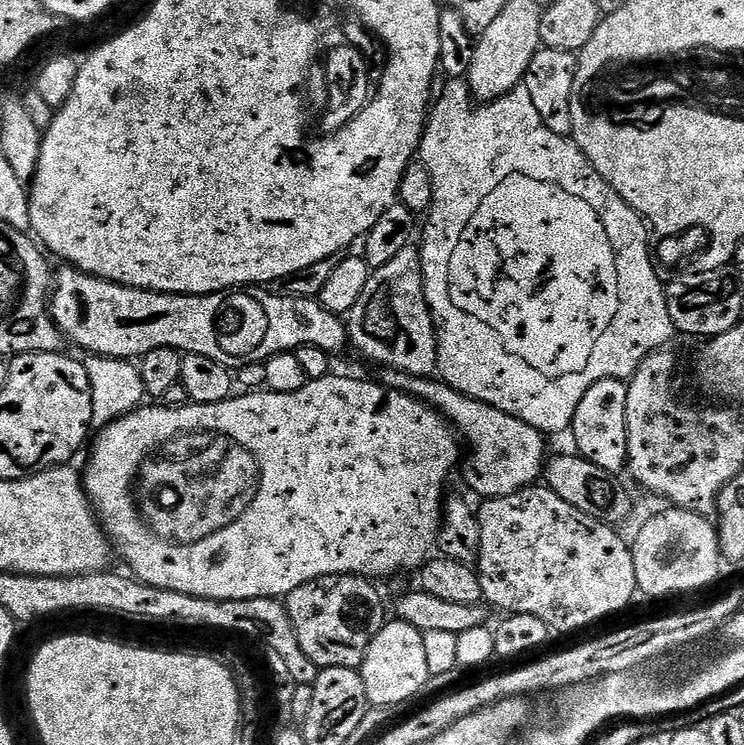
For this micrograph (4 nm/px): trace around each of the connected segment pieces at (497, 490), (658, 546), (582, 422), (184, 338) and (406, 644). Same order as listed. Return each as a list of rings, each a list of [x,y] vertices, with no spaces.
[[[384,368],[382,374],[384,374],[382,383],[385,388],[392,388],[395,392],[404,392],[407,396],[421,400],[428,407],[435,408],[449,424],[455,427],[457,433],[462,434],[467,448],[466,464],[468,460],[468,469],[464,472],[464,480],[468,483],[469,490],[477,492],[480,498],[484,500],[506,498],[510,494],[520,492],[524,488],[533,487],[543,477],[546,457],[549,455],[548,444],[544,441],[547,440],[545,433],[534,430],[534,426],[530,426],[526,422],[522,422],[518,418],[514,418],[486,402],[475,400],[458,390],[454,390],[449,384],[445,384],[439,378],[411,376],[409,372],[397,372],[395,368]]]
[[[675,506],[665,507],[665,512],[652,516],[640,528],[636,541],[631,541],[634,558],[636,587],[648,596],[676,596],[679,592],[696,592],[699,588],[708,588],[720,576],[720,539],[716,535],[716,525],[707,516]]]
[[[603,380],[590,386],[590,390],[582,394],[582,402],[578,402],[578,410],[574,410],[570,437],[572,436],[573,442],[576,443],[575,451],[609,474],[623,473],[628,467],[627,393],[628,386],[625,381]]]
[[[71,266],[61,267],[61,272],[57,271],[54,276],[54,291],[50,296],[50,311],[53,320],[56,321],[61,333],[65,337],[68,336],[80,348],[85,348],[85,353],[94,356],[109,356],[110,358],[118,358],[119,360],[135,361],[141,356],[150,354],[150,350],[158,350],[159,348],[175,348],[181,354],[190,356],[205,356],[206,358],[214,358],[214,362],[218,362],[222,366],[239,370],[250,366],[251,364],[263,364],[265,360],[271,356],[277,356],[279,352],[296,352],[301,348],[313,347],[319,351],[327,354],[335,354],[340,352],[345,347],[349,347],[350,341],[348,338],[348,329],[345,321],[341,319],[337,313],[326,310],[320,305],[319,299],[313,298],[307,300],[306,298],[294,298],[290,294],[284,296],[275,296],[272,290],[265,290],[260,286],[245,286],[227,292],[215,292],[209,296],[181,296],[175,292],[147,292],[141,288],[131,288],[130,286],[122,286],[115,284],[109,280],[103,280],[97,276],[87,276],[84,272],[79,272],[77,268]]]
[[[399,618],[389,619],[378,630],[358,669],[366,686],[366,698],[373,709],[404,704],[407,700],[414,699],[430,683],[426,650],[422,646],[423,637],[423,632]]]

